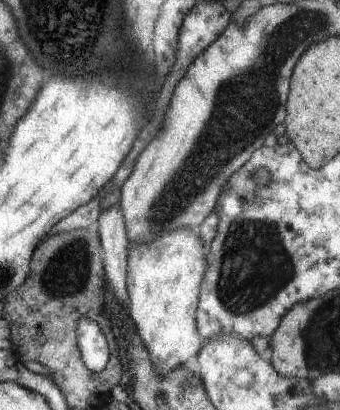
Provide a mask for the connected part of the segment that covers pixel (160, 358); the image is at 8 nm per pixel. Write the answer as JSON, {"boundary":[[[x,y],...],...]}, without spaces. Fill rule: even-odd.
{"boundary":[[[174,228],[166,234],[156,236],[148,244],[134,244],[127,248],[126,260],[126,290],[128,295],[127,312],[136,326],[136,334],[142,340],[150,364],[154,364],[154,372],[162,378],[170,370],[190,356],[194,356],[202,345],[196,328],[195,310],[198,302],[199,284],[205,271],[205,247],[196,230],[192,228]]]}

